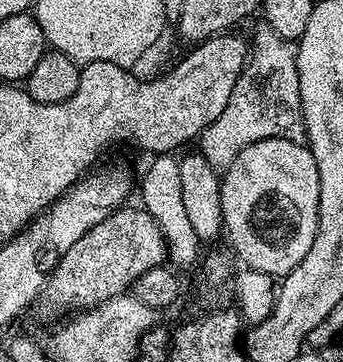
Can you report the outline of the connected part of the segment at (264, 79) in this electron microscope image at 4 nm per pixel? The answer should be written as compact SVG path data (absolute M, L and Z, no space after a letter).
M262 24L252 38L252 49L249 61L236 80L236 88L232 88L232 96L228 96L228 108L197 139L197 149L208 160L215 170L222 172L229 166L230 160L242 151L244 140L260 138L283 138L292 140L301 146L307 145L306 125L302 119L300 104L300 76L298 75L298 51L293 41L281 38L270 27Z

